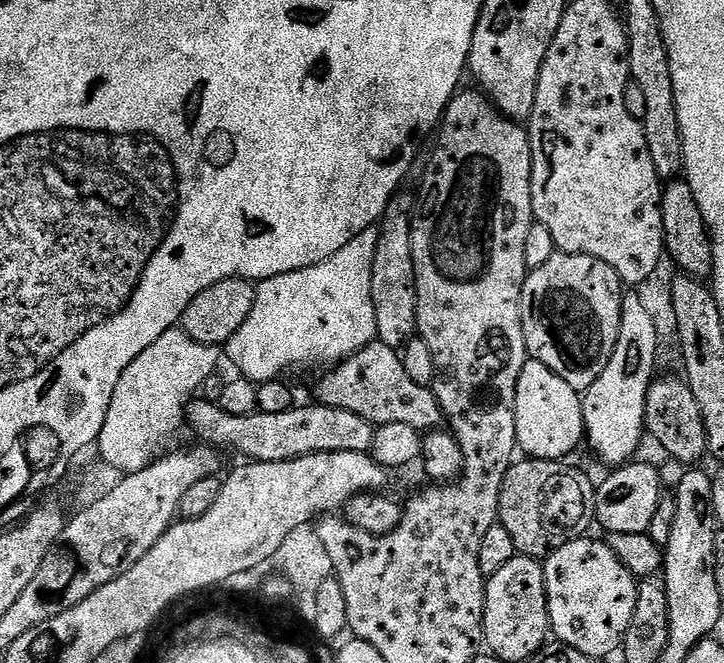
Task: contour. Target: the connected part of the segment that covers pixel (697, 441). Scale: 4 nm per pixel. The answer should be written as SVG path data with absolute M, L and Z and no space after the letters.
M679 375L662 376L653 379L646 398L644 422L647 435L651 439L653 436L678 463L686 464L684 466L699 465L699 460L708 456L708 439L706 426L702 422L702 409L698 407L698 398L694 398L687 379Z

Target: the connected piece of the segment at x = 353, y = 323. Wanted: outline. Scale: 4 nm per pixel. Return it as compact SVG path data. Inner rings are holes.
M373 226L362 230L362 234L358 234L358 238L354 238L350 242L346 242L346 246L342 246L342 250L338 250L338 254L334 254L330 258L326 258L326 262L318 262L309 268L302 270L294 270L290 274L278 274L269 280L261 280L256 284L256 297L254 298L254 310L250 310L250 318L246 318L246 322L242 322L242 327L238 330L238 334L234 334L234 338L230 338L226 345L226 360L237 368L239 375L243 379L252 381L253 384L259 386L267 382L267 380L281 379L291 368L320 368L319 370L328 370L337 364L341 364L344 360L349 360L354 354L358 354L360 350L365 348L367 344L373 343L377 339L376 335L376 315L374 314L374 290L372 283L374 282L374 260L378 254L378 242L380 241L380 228Z

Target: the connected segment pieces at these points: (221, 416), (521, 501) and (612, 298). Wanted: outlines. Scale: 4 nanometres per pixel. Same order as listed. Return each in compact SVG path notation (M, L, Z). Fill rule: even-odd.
M193 399L186 413L186 424L201 436L203 443L220 448L233 448L248 456L249 461L265 464L302 458L310 454L330 454L331 452L371 453L376 438L376 428L366 418L350 414L350 410L338 410L319 402L309 408L294 406L286 414L266 414L255 411L251 416L226 414L219 403Z
M524 458L513 463L503 482L499 498L499 523L512 535L519 555L545 559L554 550L561 549L567 542L587 535L588 528L595 523L596 486L580 470L561 461L533 460Z
M560 252L552 256L546 266L531 269L524 279L522 294L522 322L529 357L550 366L558 378L566 378L566 382L570 382L570 386L574 386L577 391L587 391L590 386L594 386L594 382L598 382L602 370L606 370L618 346L625 295L624 281L598 258Z

